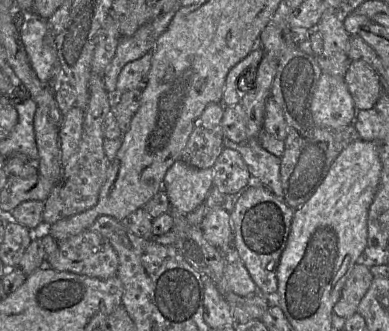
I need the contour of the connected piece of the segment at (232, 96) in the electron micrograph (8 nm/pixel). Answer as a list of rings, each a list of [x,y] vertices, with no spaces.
[[[258,44],[244,59],[229,70],[222,96],[224,106],[240,103],[238,89],[247,92],[255,87],[257,69],[263,54],[263,48]]]

